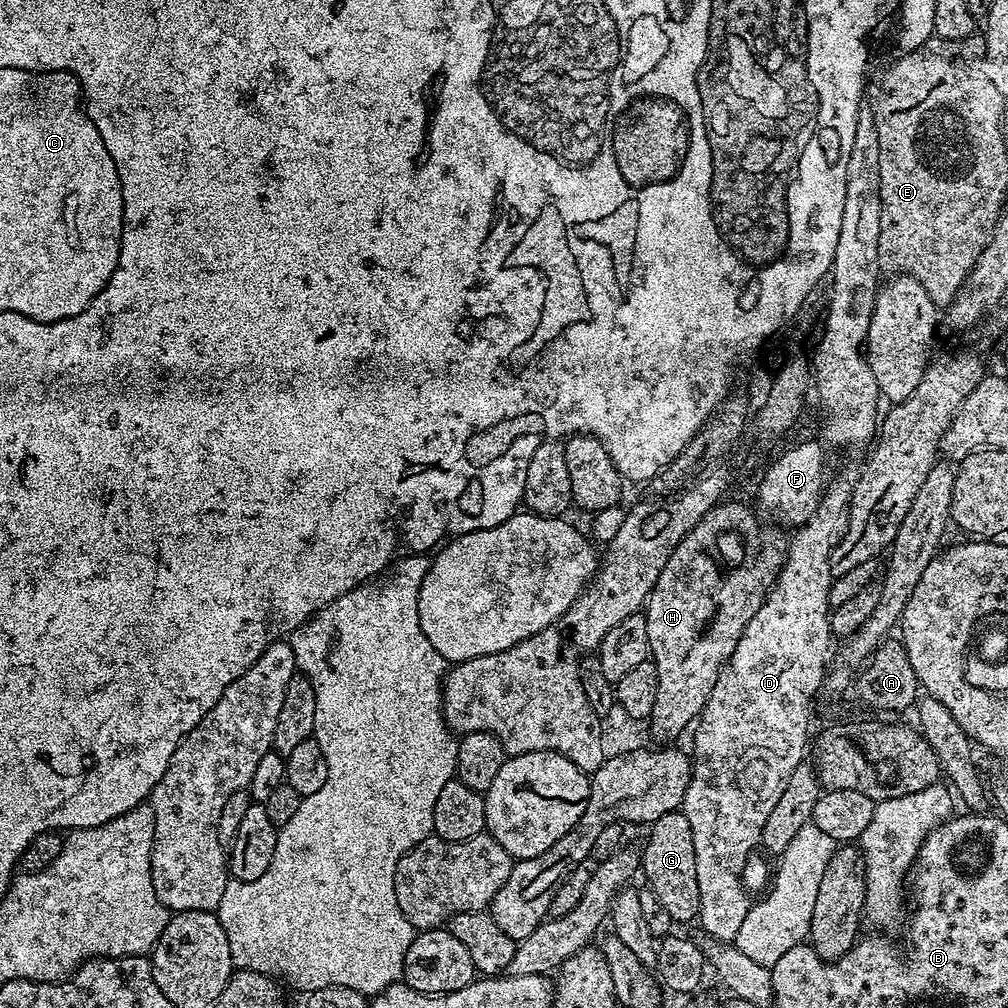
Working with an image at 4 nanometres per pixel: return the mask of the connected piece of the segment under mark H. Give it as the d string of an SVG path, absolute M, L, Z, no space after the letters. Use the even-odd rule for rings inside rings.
M721 502L714 505L701 518L698 526L694 526L694 530L690 530L682 538L682 542L678 542L678 546L670 554L666 566L662 566L662 574L658 574L658 582L649 594L647 605L642 612L646 618L646 635L650 637L650 659L656 663L658 670L658 698L654 698L654 710L650 717L650 725L652 724L653 734L658 739L664 740L660 742L675 741L672 740L675 736L682 735L684 731L687 733L699 720L700 711L706 706L706 698L710 698L710 690L714 690L714 682L718 682L718 674L724 668L724 663L730 658L730 654L734 654L734 646L738 646L738 638L742 638L742 630L746 630L750 618L754 618L754 614L758 614L758 606L762 606L762 602L768 597L768 592L774 586L776 576L782 570L784 559L788 557L789 537L787 535L784 537L780 533L783 531L775 523L763 524L746 505L728 503Z

